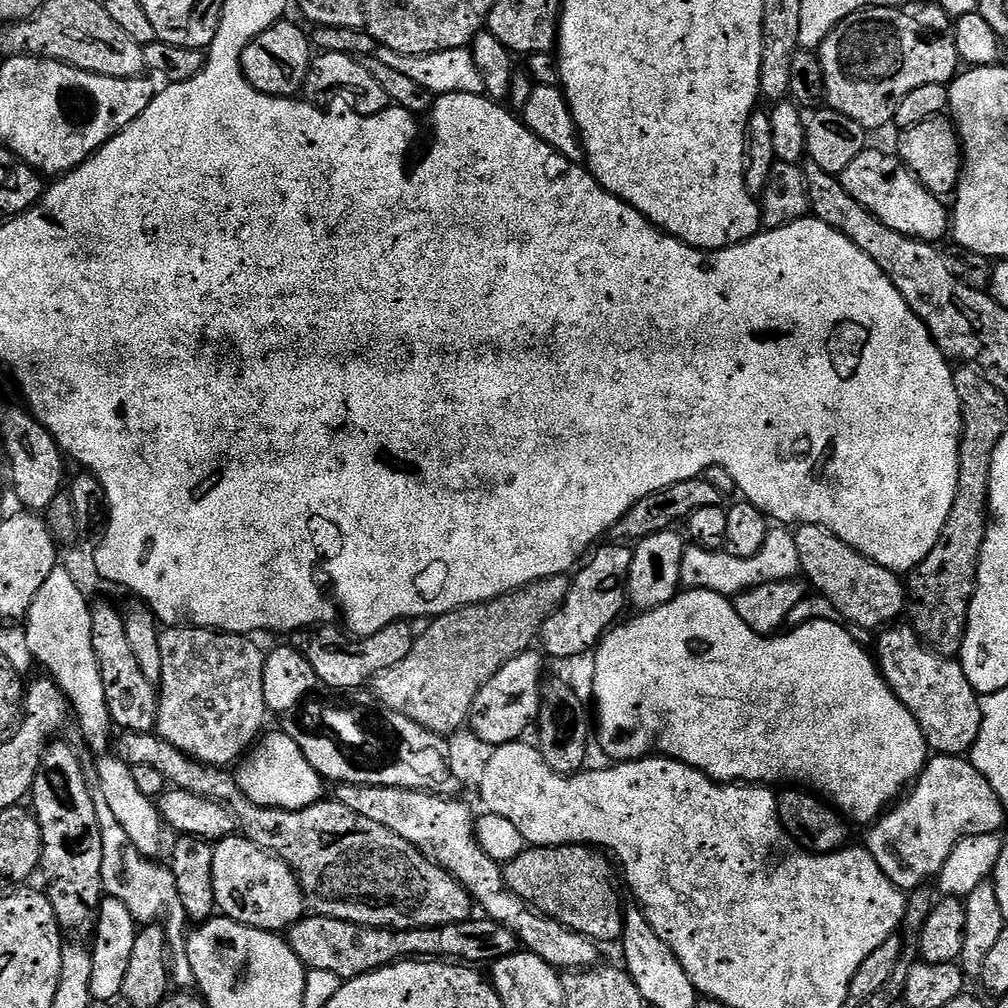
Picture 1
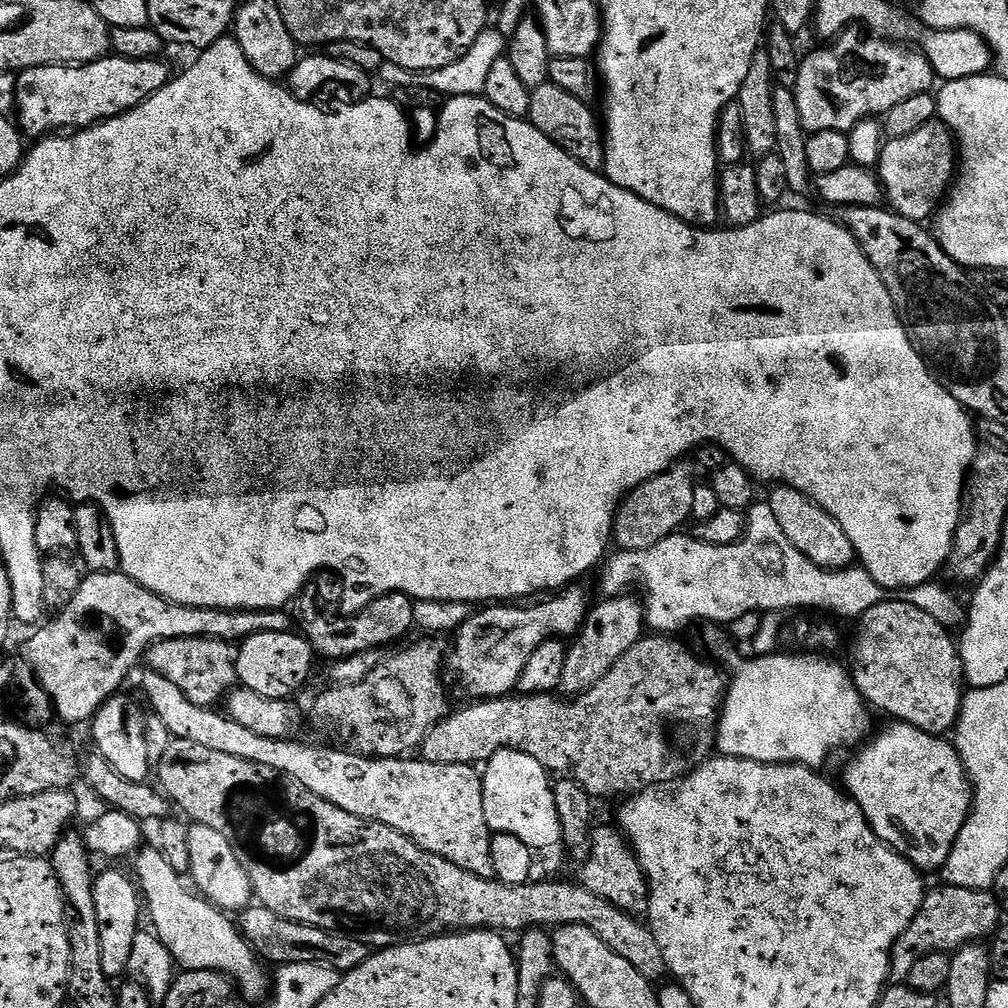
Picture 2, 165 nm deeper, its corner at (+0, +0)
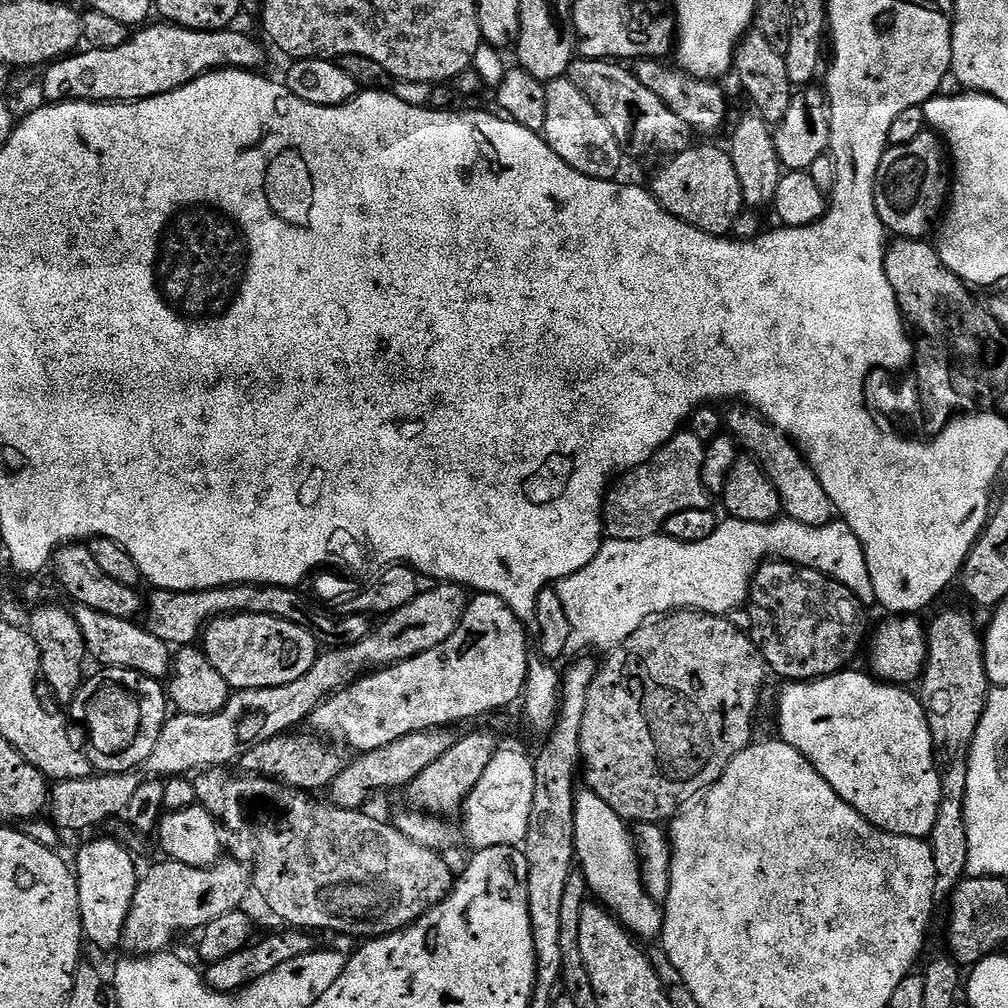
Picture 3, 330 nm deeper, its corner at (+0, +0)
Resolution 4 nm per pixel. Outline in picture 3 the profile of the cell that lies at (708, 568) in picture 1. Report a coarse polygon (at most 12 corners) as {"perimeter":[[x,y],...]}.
{"perimeter":[[843,520],[605,539],[555,585],[576,654],[669,612],[727,617],[765,561],[877,603]]}

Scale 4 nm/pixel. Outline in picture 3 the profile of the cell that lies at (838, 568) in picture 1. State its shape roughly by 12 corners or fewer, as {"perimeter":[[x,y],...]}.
{"perimeter":[[726,412],[726,428],[770,478],[783,515],[822,526],[830,494],[804,453],[761,412]]}

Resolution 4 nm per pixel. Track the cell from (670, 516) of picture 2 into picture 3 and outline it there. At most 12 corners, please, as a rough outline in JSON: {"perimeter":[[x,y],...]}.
{"perimeter":[[681,430],[604,497],[607,539],[709,507],[706,444]]}

